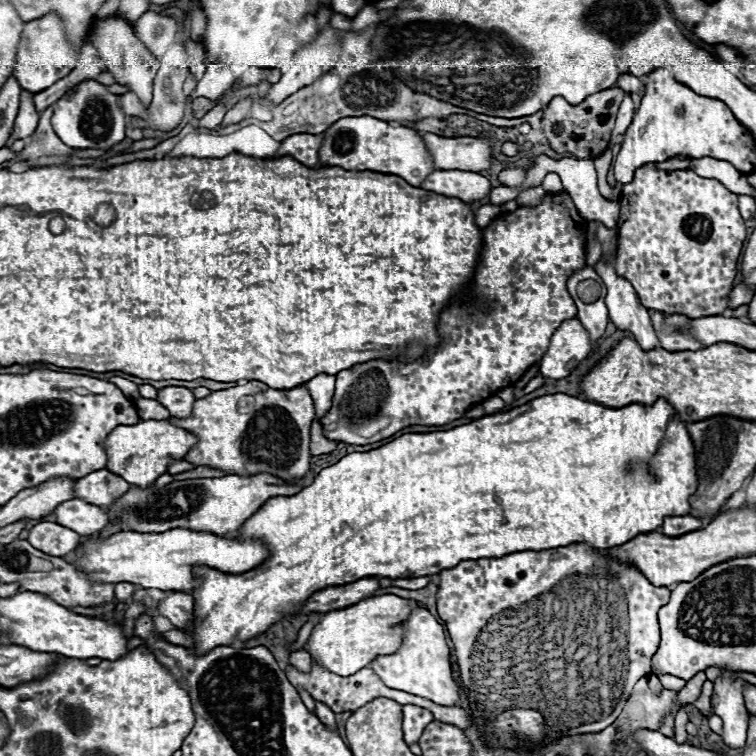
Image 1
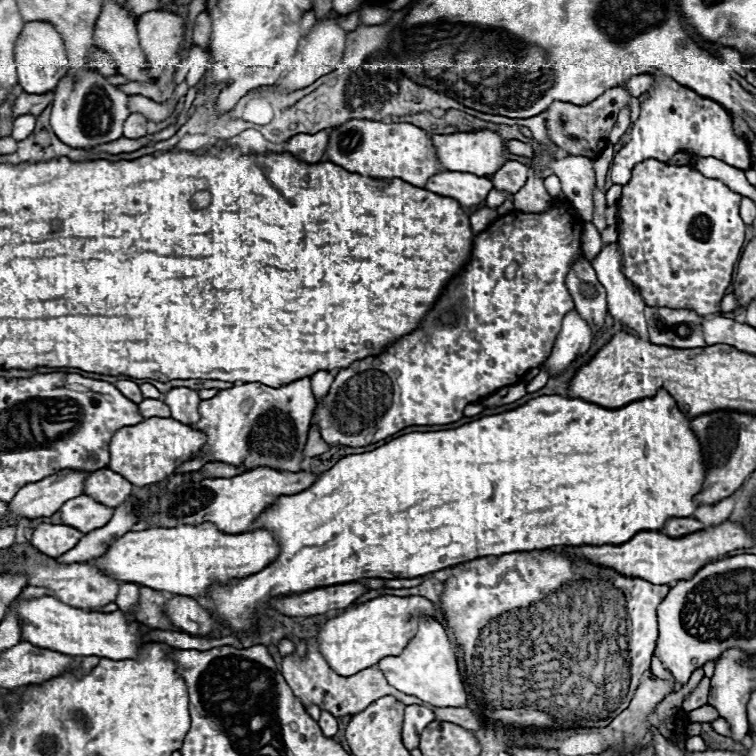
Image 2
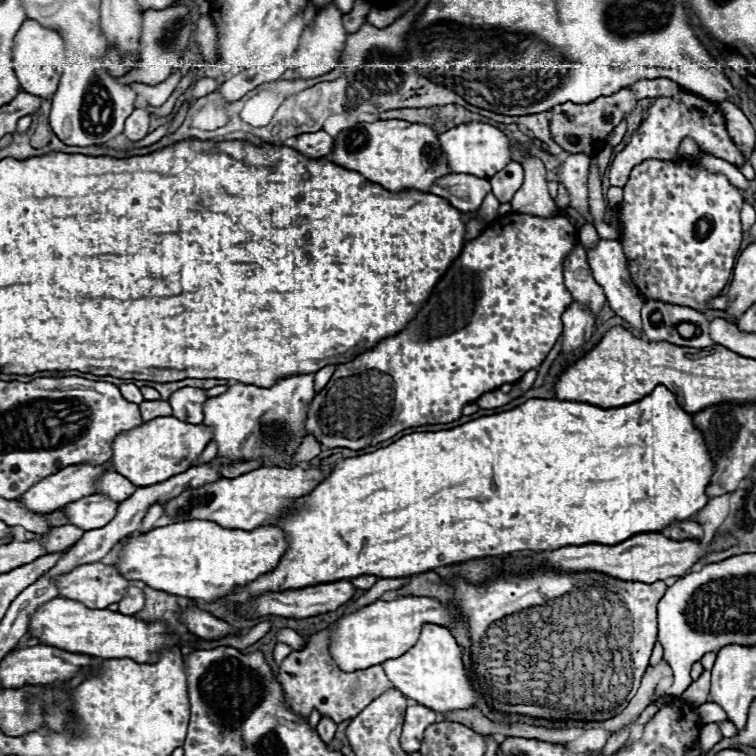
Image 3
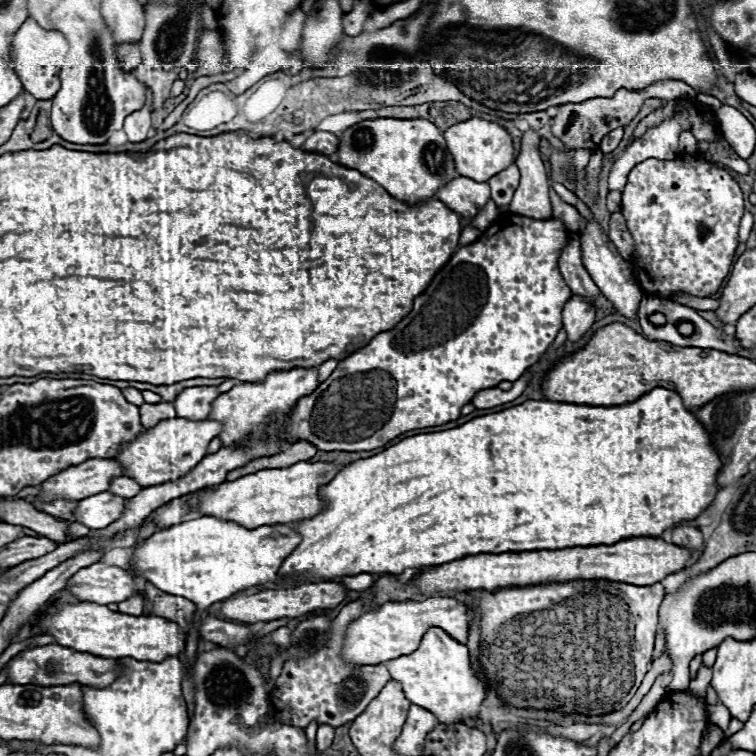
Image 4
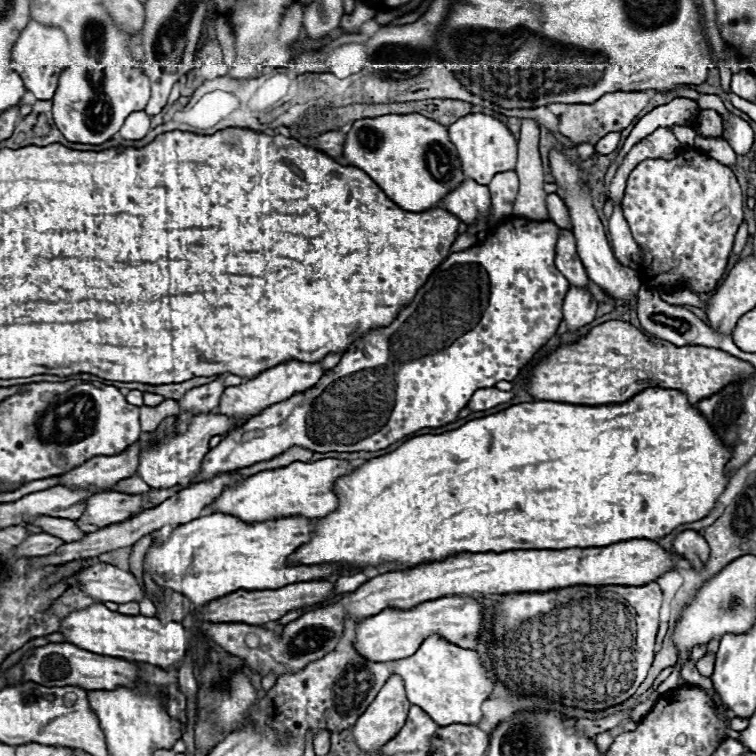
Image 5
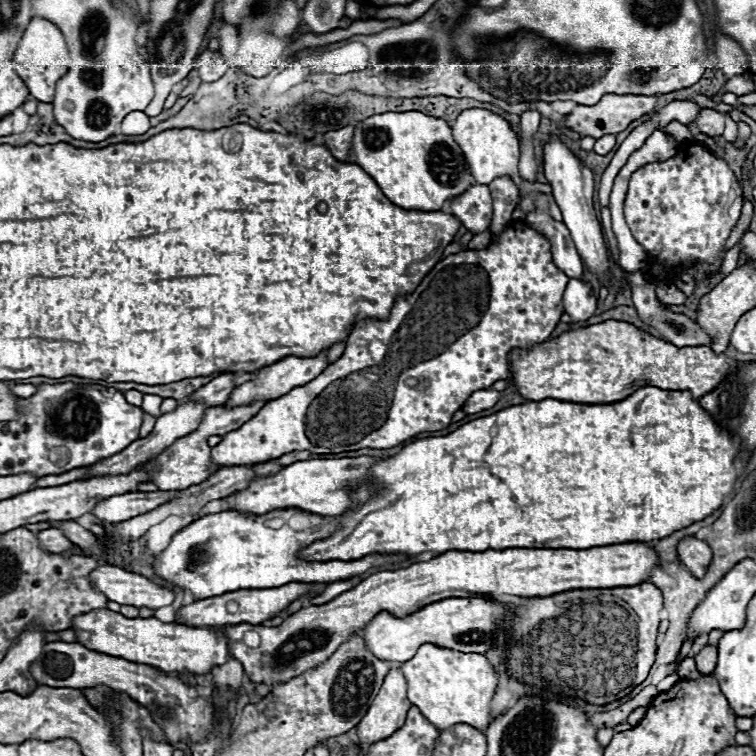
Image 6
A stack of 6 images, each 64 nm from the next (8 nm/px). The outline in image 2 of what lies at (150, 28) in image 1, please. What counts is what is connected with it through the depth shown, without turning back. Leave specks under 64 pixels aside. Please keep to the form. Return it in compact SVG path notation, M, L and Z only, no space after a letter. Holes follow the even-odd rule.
M150 10L136 20L140 46L148 58L152 78L158 78L168 62L168 58L180 50L184 36L184 18L166 12Z

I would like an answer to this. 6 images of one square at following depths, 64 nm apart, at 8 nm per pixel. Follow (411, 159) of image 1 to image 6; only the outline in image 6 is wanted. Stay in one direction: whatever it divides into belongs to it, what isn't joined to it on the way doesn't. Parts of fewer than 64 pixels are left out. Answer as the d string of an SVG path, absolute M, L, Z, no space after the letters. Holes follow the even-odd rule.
M386 112L354 124L350 150L354 164L364 168L396 206L406 210L442 210L450 198L476 182L452 138L452 128L422 112Z

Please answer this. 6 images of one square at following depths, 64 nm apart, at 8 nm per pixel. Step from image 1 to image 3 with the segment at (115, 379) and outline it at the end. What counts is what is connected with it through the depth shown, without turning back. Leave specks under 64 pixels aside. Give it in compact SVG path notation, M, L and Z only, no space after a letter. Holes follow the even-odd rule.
M122 384L120 386L120 392L122 392L122 396L128 402L134 402L134 404L140 404L144 400L142 394L140 394L140 390L138 390L138 386L134 386L134 384Z

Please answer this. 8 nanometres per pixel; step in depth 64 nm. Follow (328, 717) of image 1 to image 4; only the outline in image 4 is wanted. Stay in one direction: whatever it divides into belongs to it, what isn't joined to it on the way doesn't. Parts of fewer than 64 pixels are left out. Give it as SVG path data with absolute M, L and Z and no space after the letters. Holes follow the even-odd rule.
M320 724L318 726L318 734L316 734L316 746L318 746L318 750L324 752L332 744L332 738L334 738L334 728L330 724Z

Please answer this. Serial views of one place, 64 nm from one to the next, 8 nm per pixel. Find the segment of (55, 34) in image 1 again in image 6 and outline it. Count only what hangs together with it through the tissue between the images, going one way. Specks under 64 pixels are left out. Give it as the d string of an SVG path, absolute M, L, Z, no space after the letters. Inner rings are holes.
M32 18L32 22L28 24L28 28L14 52L14 60L12 60L14 72L26 82L30 94L40 102L52 102L56 82L68 72L68 64L70 64L70 54L68 54L62 32L48 20Z

